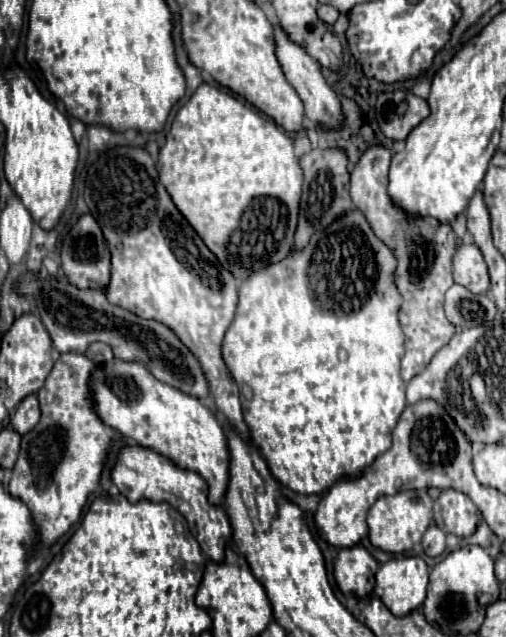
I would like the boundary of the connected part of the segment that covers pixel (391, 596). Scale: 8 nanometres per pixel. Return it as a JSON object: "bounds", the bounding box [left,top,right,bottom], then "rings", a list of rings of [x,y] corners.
{"bounds":[375,557,429,617],"rings":[[[421,557],[391,559],[375,575],[375,595],[395,617],[405,617],[423,605],[427,577],[429,569]]]}

